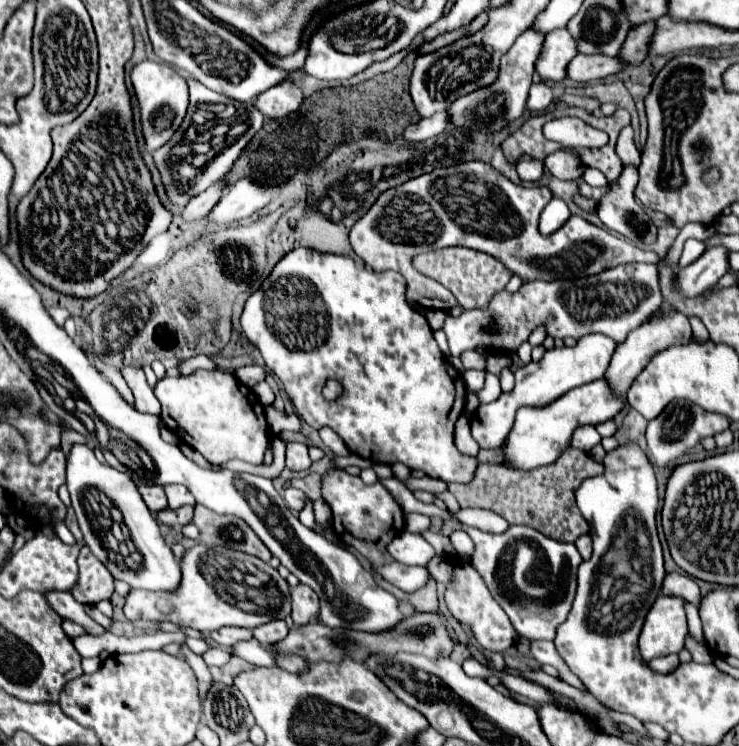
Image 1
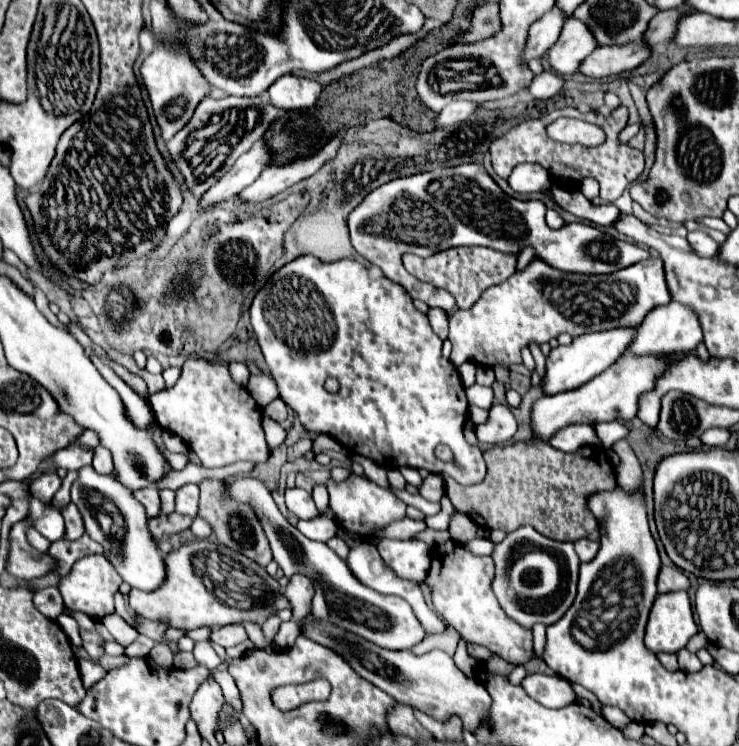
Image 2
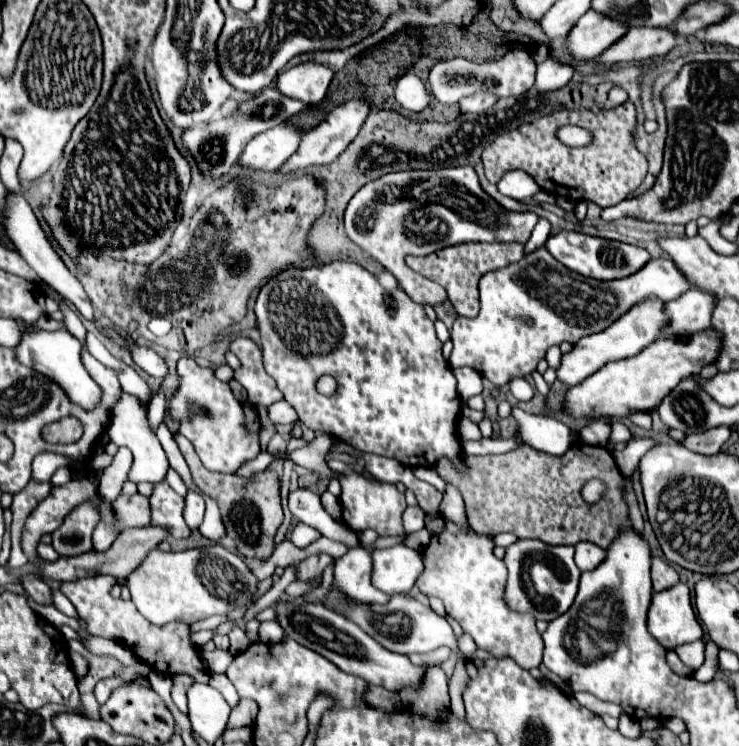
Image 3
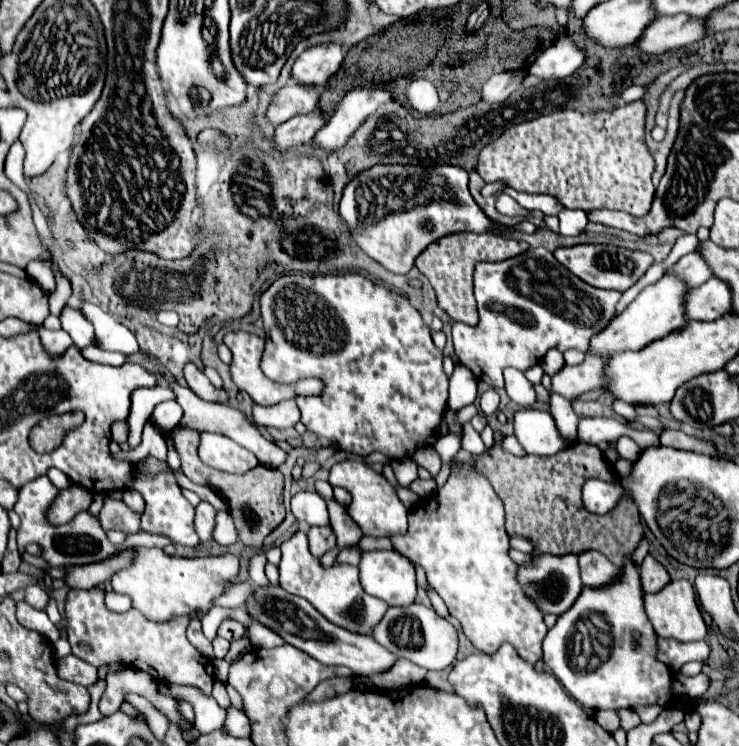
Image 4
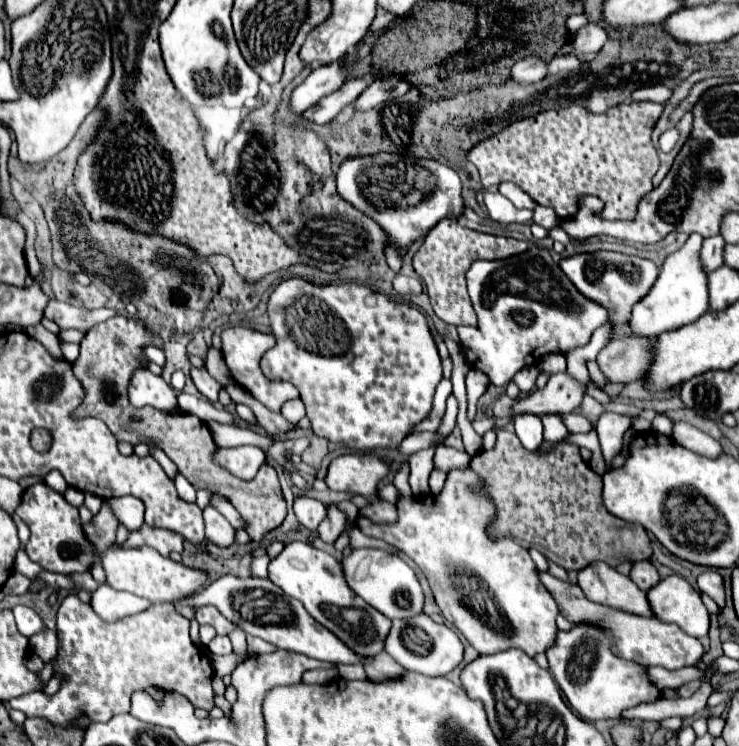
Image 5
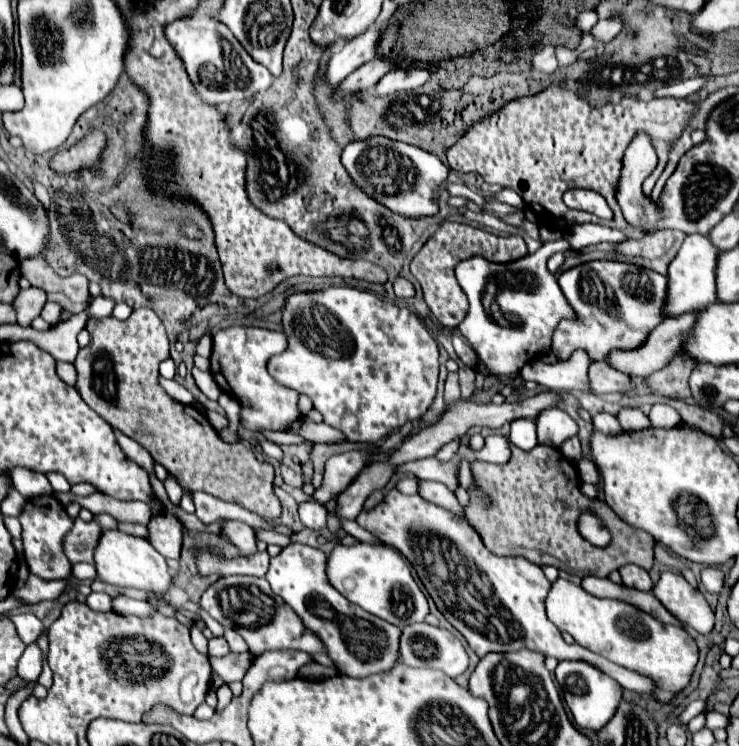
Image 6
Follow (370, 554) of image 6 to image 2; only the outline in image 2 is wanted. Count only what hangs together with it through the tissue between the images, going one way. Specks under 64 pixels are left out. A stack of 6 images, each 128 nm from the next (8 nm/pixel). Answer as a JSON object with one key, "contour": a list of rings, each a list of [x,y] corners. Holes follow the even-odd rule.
{"contour":[[[384,538],[378,544],[382,560],[406,580],[422,582],[430,570],[430,546],[422,540],[390,540]]]}

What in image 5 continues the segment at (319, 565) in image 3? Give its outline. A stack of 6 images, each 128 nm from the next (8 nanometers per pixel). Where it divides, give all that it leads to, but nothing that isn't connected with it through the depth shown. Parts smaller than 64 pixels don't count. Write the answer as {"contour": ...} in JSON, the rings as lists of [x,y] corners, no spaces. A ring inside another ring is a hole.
{"contour":[[[330,506],[328,516],[318,526],[318,538],[326,544],[334,544],[340,532],[344,530],[344,524],[346,524],[346,516],[336,506]]]}

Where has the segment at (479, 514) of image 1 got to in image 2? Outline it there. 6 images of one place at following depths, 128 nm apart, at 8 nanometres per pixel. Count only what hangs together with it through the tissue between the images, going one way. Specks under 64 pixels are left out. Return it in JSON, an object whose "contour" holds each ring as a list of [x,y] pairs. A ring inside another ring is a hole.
{"contour":[[[444,494],[444,498],[442,498],[442,510],[438,512],[438,514],[434,514],[434,516],[428,516],[426,518],[426,524],[428,524],[428,528],[434,528],[434,530],[446,530],[448,526],[450,526],[450,520],[452,520],[452,514],[456,512],[454,508],[452,508],[452,504],[450,504],[450,500],[448,500],[448,496]]]}

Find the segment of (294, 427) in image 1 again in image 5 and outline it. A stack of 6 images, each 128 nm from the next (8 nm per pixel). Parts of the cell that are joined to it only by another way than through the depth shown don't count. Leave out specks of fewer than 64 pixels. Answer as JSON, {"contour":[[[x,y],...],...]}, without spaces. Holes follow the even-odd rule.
{"contour":[[[210,347],[207,355],[205,367],[209,374],[215,378],[223,387],[228,385],[236,385],[233,380],[228,367],[224,362],[221,352],[217,349]],[[288,400],[288,402],[282,406],[280,414],[282,414],[290,424],[298,424],[298,422],[306,416],[302,400]]]}

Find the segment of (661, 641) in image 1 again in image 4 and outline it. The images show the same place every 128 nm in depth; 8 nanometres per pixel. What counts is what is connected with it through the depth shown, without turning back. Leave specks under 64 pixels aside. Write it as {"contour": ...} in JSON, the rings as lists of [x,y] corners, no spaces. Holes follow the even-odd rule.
{"contour":[[[672,580],[658,594],[646,594],[644,606],[646,606],[648,620],[654,626],[654,632],[662,638],[674,638],[680,642],[694,642],[694,640],[704,640],[708,634],[706,624],[702,620],[702,614],[696,604],[694,588],[688,580]]]}

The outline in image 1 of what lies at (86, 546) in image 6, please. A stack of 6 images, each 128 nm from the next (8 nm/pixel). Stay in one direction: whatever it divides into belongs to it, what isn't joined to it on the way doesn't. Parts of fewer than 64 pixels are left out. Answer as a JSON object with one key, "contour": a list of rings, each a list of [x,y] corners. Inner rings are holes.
{"contour":[[[158,484],[144,486],[144,488],[140,488],[140,494],[142,494],[146,506],[152,512],[160,512],[160,510],[168,508],[168,500],[166,500],[166,494],[164,494],[164,488],[162,486],[158,486]]]}

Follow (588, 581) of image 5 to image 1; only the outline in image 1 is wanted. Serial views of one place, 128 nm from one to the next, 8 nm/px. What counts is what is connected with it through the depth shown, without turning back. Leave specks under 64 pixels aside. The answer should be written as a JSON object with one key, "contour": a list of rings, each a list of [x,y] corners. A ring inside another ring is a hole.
{"contour":[[[588,534],[580,536],[574,544],[576,544],[576,548],[578,548],[578,552],[582,554],[582,558],[584,558],[584,560],[588,560],[588,558],[592,556],[592,538],[590,538]]]}

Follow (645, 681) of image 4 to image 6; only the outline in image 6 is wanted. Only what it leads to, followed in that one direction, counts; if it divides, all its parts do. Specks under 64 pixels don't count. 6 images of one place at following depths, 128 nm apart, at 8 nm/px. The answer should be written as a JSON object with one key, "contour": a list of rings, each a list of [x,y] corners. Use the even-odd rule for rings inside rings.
{"contour":[[[562,660],[558,662],[554,674],[558,684],[562,686],[562,694],[574,716],[574,722],[582,730],[600,730],[602,726],[606,726],[624,698],[624,688],[614,678],[584,660]]]}

